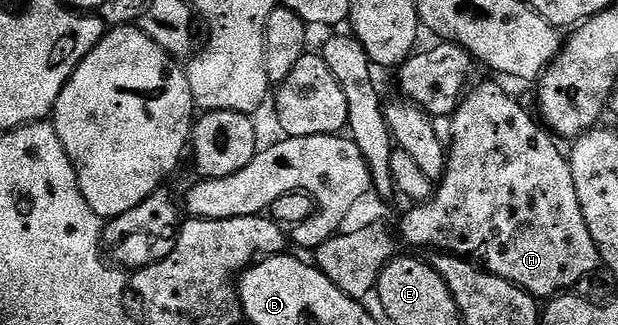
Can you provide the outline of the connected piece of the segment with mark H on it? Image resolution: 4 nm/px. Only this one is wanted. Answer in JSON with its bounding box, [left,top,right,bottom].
[398,83,601,298]

